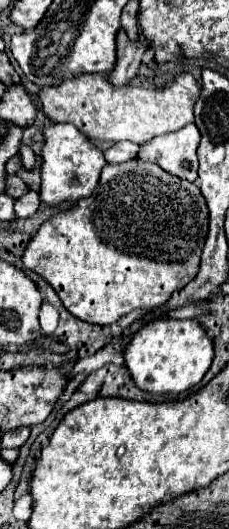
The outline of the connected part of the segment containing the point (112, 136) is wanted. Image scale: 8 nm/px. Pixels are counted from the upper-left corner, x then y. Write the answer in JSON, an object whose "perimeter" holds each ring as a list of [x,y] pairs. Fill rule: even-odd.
{"perimeter":[[[82,74],[62,84],[44,86],[38,92],[44,114],[52,122],[74,124],[90,140],[120,142],[130,140],[144,144],[154,136],[174,132],[194,122],[194,102],[200,96],[200,86],[190,74],[180,74],[172,84],[162,90],[148,90],[138,86],[112,86],[104,74]]]}

